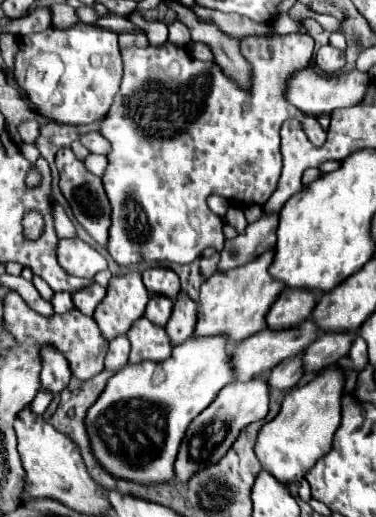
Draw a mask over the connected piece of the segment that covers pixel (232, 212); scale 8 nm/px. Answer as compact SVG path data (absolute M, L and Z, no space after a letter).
M230 206L230 208L228 208L226 220L228 220L228 224L232 224L232 226L238 230L238 234L242 234L244 228L246 228L246 224L248 224L246 218L244 218L244 212L242 212L240 208L236 208L236 206Z

